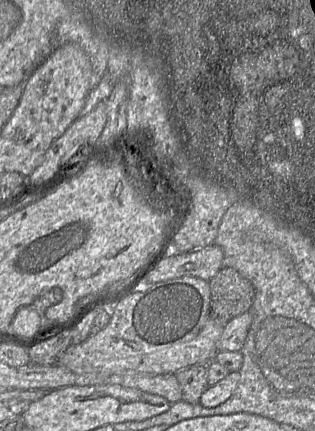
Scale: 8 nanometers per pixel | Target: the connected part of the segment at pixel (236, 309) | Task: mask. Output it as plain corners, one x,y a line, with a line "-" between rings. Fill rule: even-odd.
223,267
209,280
209,285
211,315
221,324
250,309
254,287
233,268

